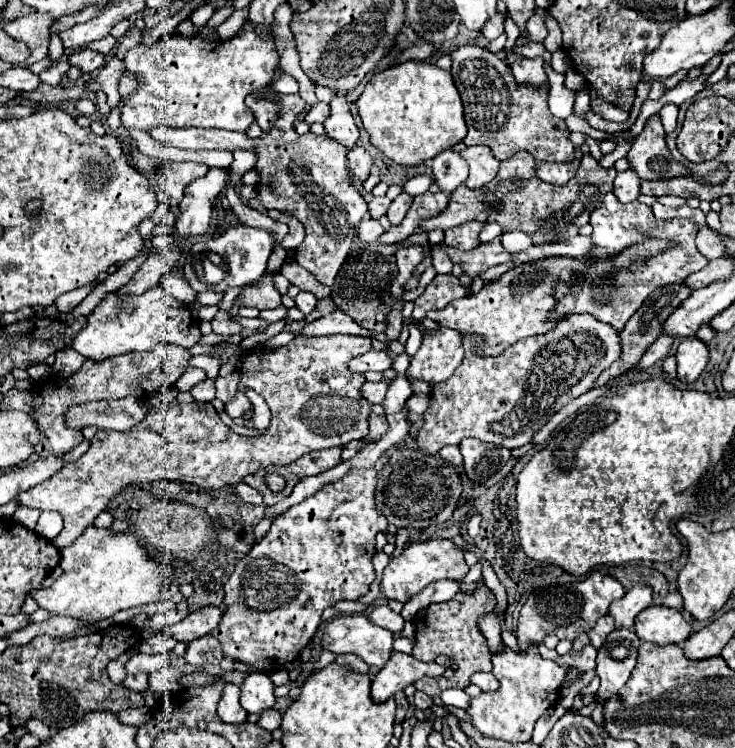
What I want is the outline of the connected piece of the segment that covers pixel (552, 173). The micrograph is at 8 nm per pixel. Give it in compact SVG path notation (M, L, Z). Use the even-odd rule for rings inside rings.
M574 159L570 163L558 163L558 165L536 165L536 171L542 173L544 181L552 183L552 185L564 185L572 179L572 175L576 175L580 161Z

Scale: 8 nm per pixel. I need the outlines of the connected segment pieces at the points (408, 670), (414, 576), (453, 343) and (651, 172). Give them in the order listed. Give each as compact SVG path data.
M394 651L390 661L386 663L386 667L382 667L380 673L374 675L374 679L372 679L372 699L376 703L382 703L388 697L392 697L394 693L412 685L414 681L418 681L426 675L438 677L442 673L444 673L444 667L440 667L436 663L424 663L424 661L418 661L414 655Z
M430 539L424 543L412 543L400 555L390 559L388 567L384 569L382 591L388 599L398 599L406 603L428 583L438 579L462 579L466 573L468 573L468 565L464 561L464 555L450 539Z
M450 328L431 330L422 335L422 347L412 357L406 377L426 381L430 387L444 383L454 375L464 357L460 333Z
M658 113L646 121L644 131L634 139L626 159L640 179L672 179L686 173L686 169L672 159L666 147Z

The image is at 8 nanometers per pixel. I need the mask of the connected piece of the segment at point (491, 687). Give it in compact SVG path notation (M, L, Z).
M474 673L470 679L474 685L478 685L482 691L496 691L500 687L498 679L492 673Z

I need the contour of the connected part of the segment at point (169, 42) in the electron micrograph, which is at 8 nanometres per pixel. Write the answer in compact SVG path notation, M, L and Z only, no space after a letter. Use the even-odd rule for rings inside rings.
M248 23L240 37L228 41L198 41L182 35L158 41L154 45L138 45L124 57L128 71L144 73L140 89L122 107L120 119L124 127L140 131L152 131L162 125L226 131L246 131L250 127L254 113L244 105L244 99L252 89L270 83L270 73L274 73L278 63L272 43L262 43Z

